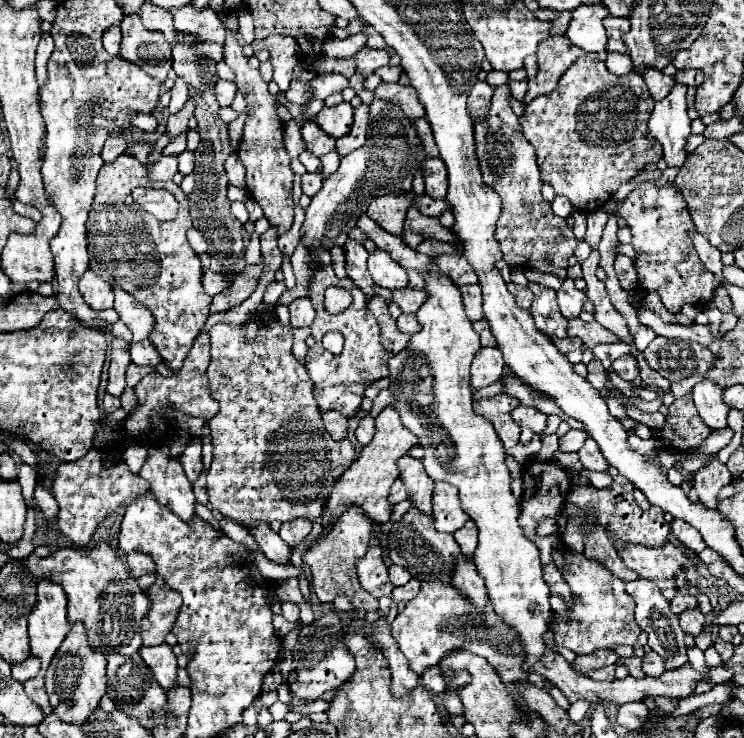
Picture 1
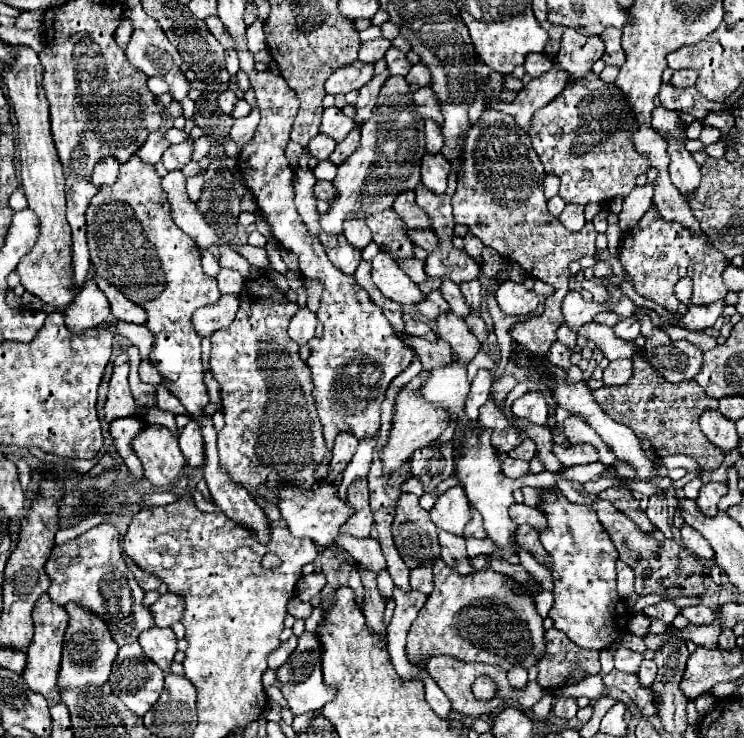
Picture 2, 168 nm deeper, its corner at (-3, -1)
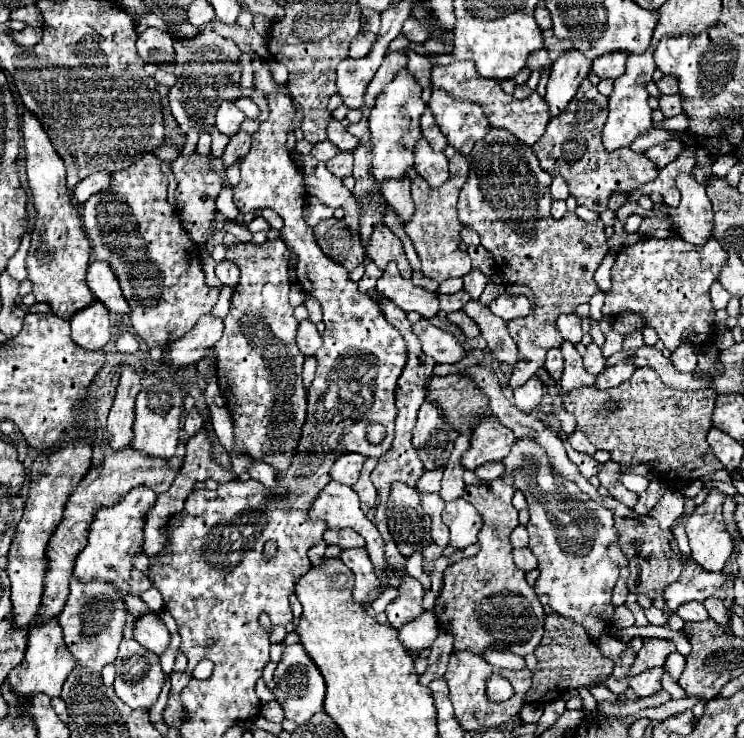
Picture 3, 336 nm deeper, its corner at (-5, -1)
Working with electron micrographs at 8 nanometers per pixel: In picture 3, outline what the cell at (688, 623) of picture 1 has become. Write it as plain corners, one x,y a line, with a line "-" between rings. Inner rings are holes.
701,602
681,604
677,608
677,616
681,616
685,622
701,622
701,620
707,620
709,618
709,614
705,612
705,606

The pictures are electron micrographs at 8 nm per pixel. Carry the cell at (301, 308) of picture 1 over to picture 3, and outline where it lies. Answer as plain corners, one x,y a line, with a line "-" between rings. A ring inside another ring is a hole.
303,320
297,328
297,346
303,356
315,356
315,352
321,348
323,338
317,332
315,324
309,320

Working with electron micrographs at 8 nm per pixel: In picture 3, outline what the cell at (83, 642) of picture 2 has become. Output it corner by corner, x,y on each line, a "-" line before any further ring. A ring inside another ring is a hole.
71,576
69,600
59,614
59,624
63,628
63,638
69,652
75,656
77,664
89,668
89,672
101,672
105,664
115,662
119,642
123,638
125,626
125,604
121,592
111,582
91,580
81,582
77,576

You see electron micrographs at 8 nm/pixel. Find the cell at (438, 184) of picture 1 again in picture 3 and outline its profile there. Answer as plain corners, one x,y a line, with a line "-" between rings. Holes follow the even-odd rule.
423,138
415,144
415,170
433,188
441,186
449,176
445,154
443,152
433,152
429,142
423,140

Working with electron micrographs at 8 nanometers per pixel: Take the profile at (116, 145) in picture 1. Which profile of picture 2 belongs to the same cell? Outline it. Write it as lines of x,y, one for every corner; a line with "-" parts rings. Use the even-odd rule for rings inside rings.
107,156
107,158
97,162
97,166
93,170
93,176
91,176
91,182
95,186
113,184
117,180
117,174
119,174
119,160
113,158
113,156

